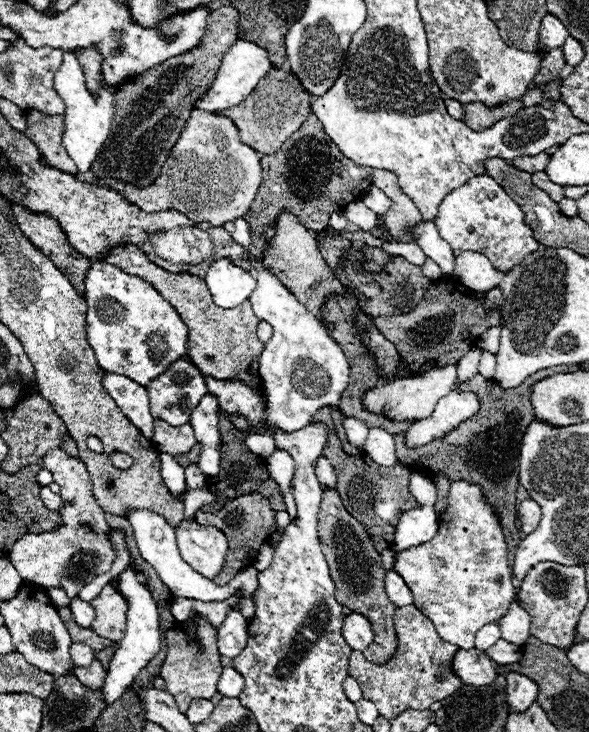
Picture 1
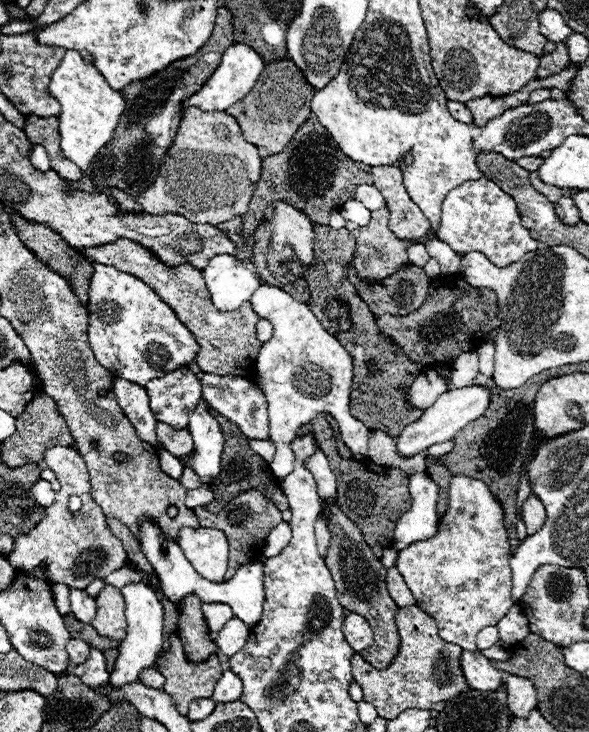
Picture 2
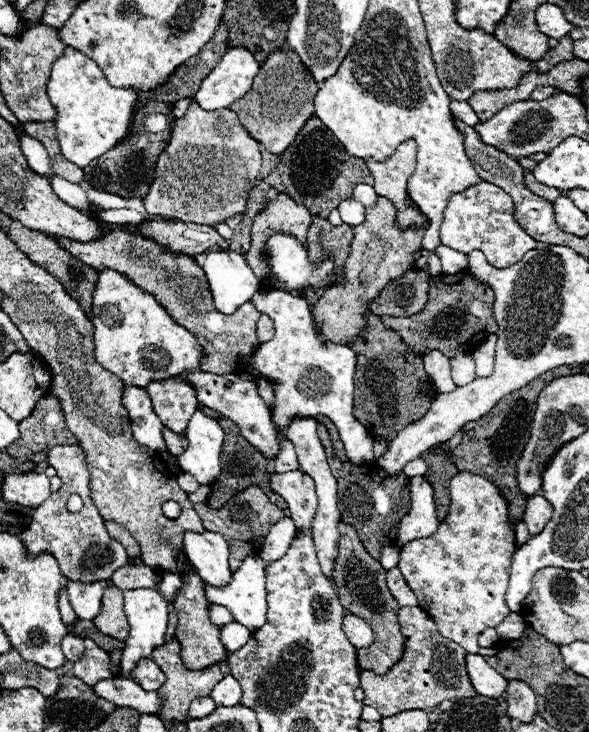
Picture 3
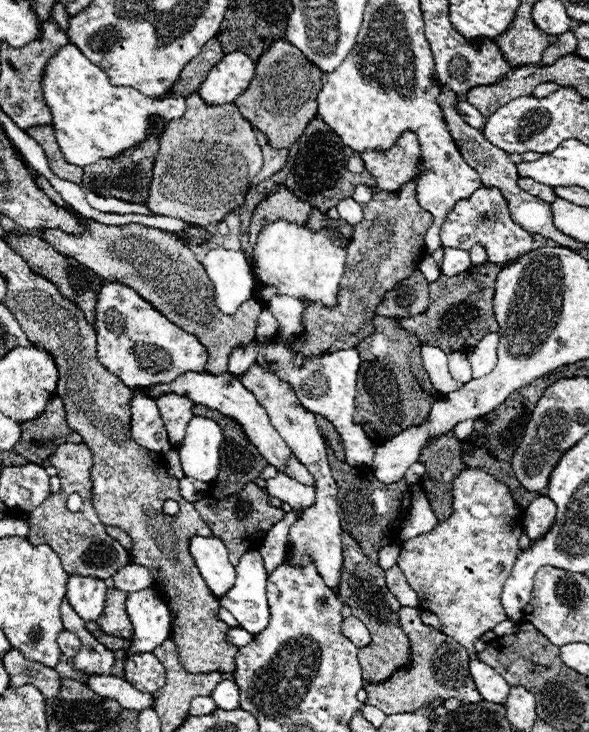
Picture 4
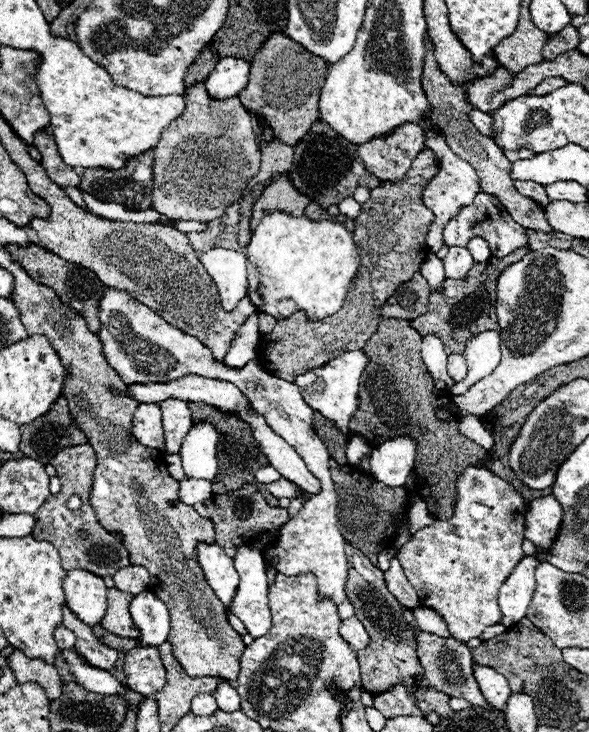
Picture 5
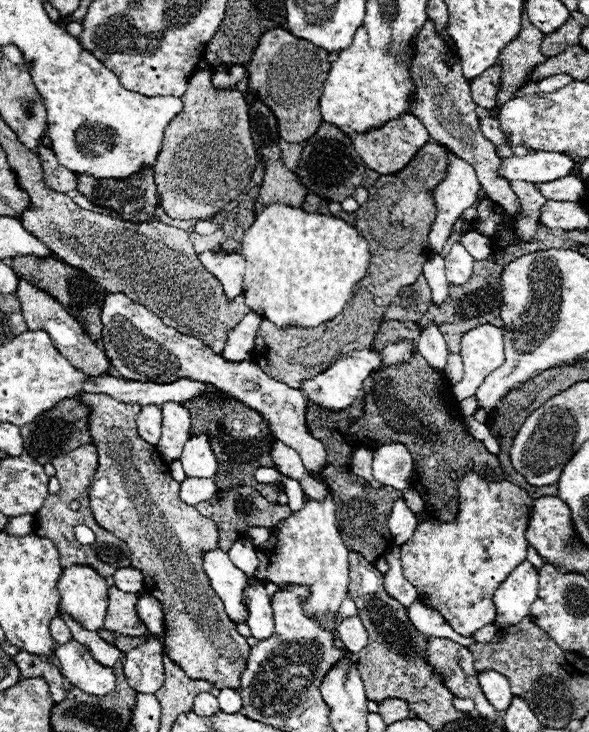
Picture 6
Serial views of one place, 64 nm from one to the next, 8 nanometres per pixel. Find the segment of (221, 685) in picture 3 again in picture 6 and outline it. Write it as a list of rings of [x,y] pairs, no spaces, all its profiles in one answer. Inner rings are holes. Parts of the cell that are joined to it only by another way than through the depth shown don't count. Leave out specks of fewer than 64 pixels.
[[[224,688],[218,692],[218,702],[220,702],[220,710],[226,712],[226,714],[236,714],[242,710],[242,698],[236,690],[230,690],[230,688]]]

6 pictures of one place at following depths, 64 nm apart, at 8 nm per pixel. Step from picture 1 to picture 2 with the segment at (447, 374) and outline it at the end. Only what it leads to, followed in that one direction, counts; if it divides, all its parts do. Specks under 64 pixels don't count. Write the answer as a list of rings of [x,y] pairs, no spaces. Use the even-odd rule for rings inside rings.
[[[424,372],[424,374],[420,374],[416,380],[414,380],[414,384],[410,386],[410,390],[408,390],[408,396],[410,396],[410,402],[412,402],[412,406],[416,406],[416,408],[430,408],[434,402],[436,402],[436,398],[440,396],[440,394],[444,394],[446,392],[446,382],[444,382],[444,378],[440,378],[436,372]]]

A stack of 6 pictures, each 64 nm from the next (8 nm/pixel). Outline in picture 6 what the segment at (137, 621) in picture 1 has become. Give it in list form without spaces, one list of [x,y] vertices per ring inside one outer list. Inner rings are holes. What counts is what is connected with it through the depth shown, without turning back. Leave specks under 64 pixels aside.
[[[146,594],[146,596],[138,598],[138,616],[148,626],[148,634],[164,636],[164,630],[166,630],[166,626],[164,626],[164,612],[162,612],[160,602],[154,596]]]

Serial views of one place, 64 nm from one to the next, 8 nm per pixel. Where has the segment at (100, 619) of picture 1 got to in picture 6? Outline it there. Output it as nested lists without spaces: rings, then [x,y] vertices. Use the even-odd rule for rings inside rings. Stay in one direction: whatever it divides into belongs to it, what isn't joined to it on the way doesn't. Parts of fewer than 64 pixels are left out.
[[[110,586],[108,616],[104,628],[126,636],[144,636],[146,626],[136,614],[136,602],[138,602],[136,594],[122,592],[116,586]]]

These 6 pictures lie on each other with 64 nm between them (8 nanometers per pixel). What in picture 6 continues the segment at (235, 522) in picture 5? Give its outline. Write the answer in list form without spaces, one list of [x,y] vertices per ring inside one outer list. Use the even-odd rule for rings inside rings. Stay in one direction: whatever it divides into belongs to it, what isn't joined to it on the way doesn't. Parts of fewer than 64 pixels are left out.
[[[238,486],[238,488],[230,488],[230,490],[224,490],[224,492],[218,492],[214,498],[210,498],[210,502],[200,502],[196,506],[198,512],[202,512],[202,516],[206,518],[212,518],[218,526],[218,534],[220,534],[220,540],[218,540],[218,546],[226,552],[232,542],[236,542],[238,538],[244,536],[244,532],[250,528],[250,526],[266,526],[266,528],[272,528],[276,526],[282,518],[288,518],[292,514],[292,510],[288,508],[288,504],[270,504],[266,498],[260,496],[260,492],[256,492],[252,486]]]

